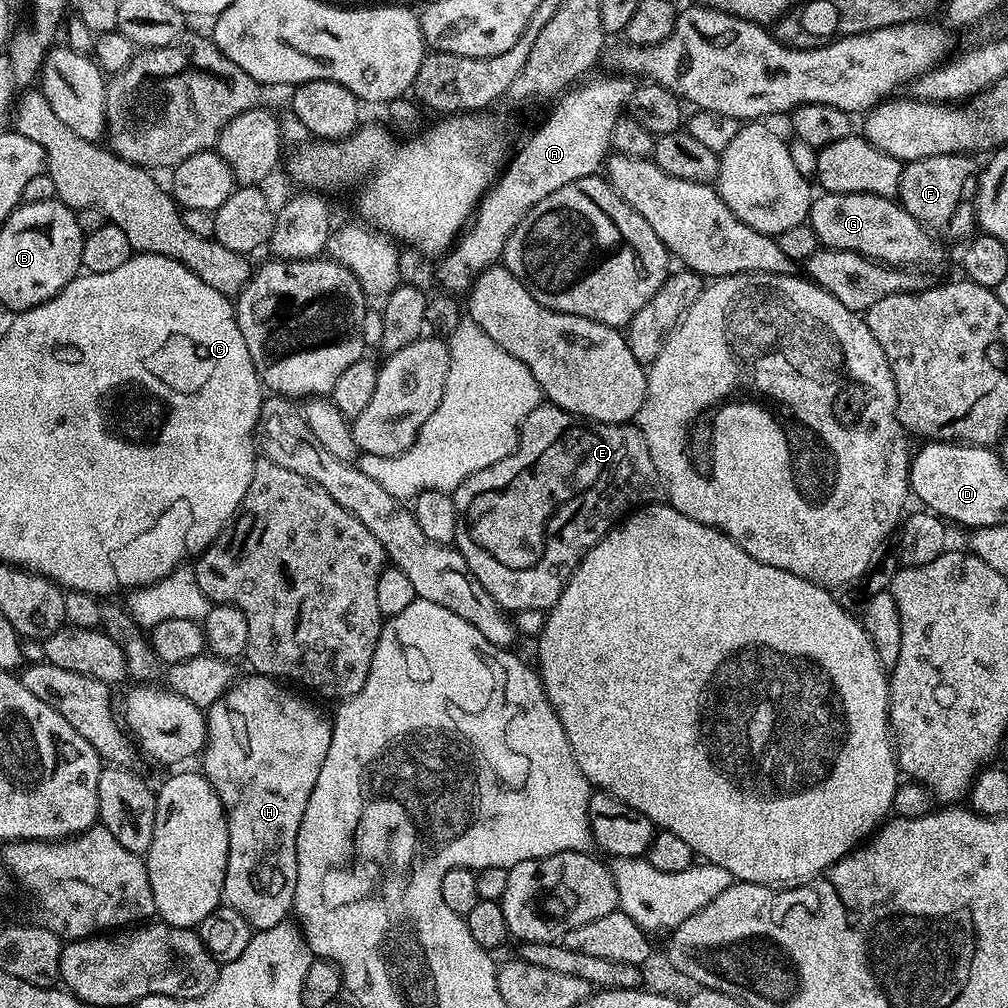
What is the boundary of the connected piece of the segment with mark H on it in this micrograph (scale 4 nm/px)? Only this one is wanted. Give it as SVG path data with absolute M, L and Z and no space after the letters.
M248 674L248 677L237 679L232 687L224 693L220 701L207 709L208 743L205 744L202 753L202 771L208 781L214 786L218 798L222 802L228 814L228 865L224 871L224 886L222 900L227 907L234 909L253 930L269 928L285 923L293 911L294 886L298 878L298 862L296 861L296 839L302 822L302 814L306 810L306 802L310 802L310 794L314 790L314 782L318 782L318 770L322 770L322 762L326 762L326 750L330 750L330 738L332 737L332 724L312 704L307 704L300 696L279 688L277 681L270 676Z

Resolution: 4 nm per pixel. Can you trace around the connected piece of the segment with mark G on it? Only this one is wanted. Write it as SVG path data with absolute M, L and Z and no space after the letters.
M824 192L813 199L806 220L824 248L856 252L869 260L909 270L925 270L940 260L937 237L887 196Z

